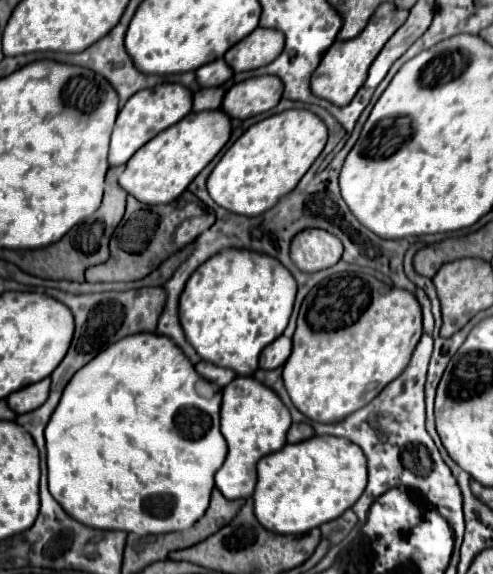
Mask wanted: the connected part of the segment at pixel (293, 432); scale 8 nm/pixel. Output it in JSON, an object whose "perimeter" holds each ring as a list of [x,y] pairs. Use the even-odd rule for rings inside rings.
{"perimeter":[[[292,424],[288,430],[288,442],[300,442],[314,436],[314,428],[310,424]]]}

